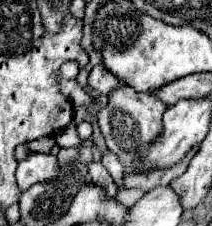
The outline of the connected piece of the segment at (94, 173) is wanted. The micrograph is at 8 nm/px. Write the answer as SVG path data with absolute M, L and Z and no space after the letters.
M91 161L91 163L89 163L89 175L91 175L91 181L93 181L95 185L103 187L103 189L107 191L107 195L109 195L109 197L117 193L117 189L119 189L119 187L115 185L115 181L113 181L113 179L111 179L111 175L109 175L109 171L107 171L101 163Z

